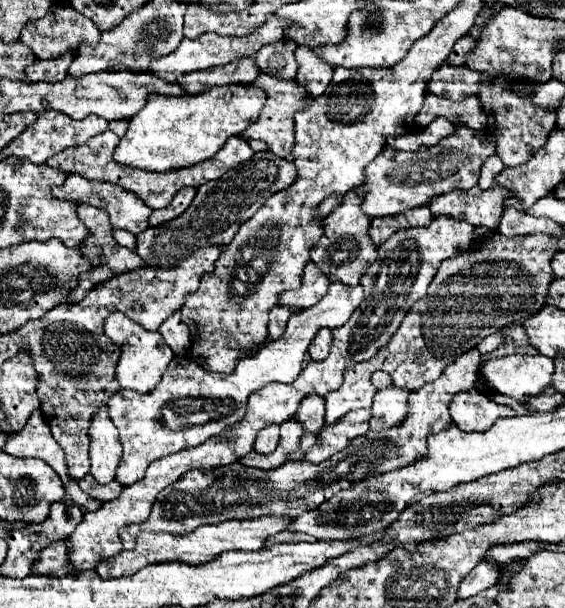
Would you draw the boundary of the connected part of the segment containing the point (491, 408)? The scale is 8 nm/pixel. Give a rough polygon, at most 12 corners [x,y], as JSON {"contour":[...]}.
{"contour":[[476,388],[455,395],[451,419],[467,433],[517,415]]}

